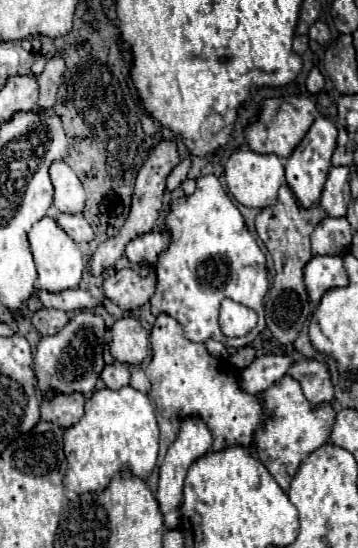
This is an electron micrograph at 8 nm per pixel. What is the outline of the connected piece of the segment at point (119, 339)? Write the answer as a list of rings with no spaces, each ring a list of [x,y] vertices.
[[[122,317],[112,327],[110,353],[120,363],[142,363],[148,355],[148,333],[136,317]]]

